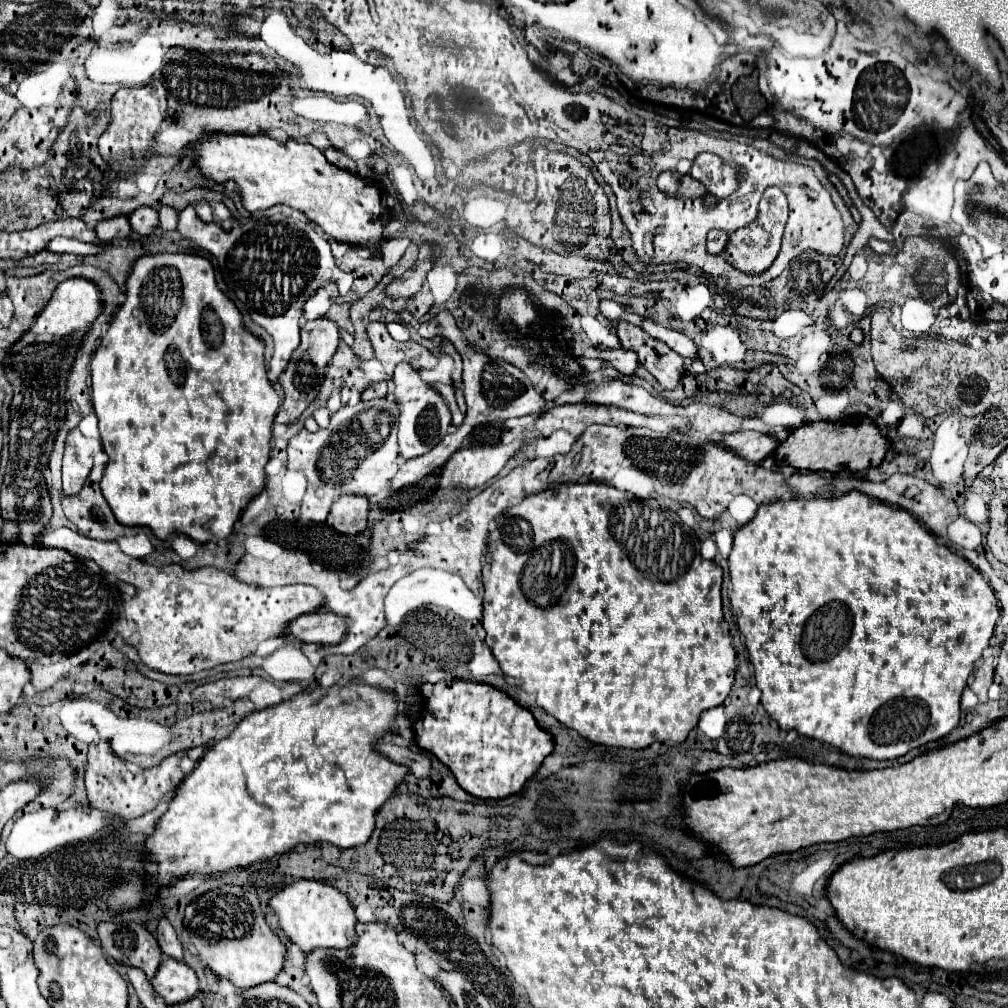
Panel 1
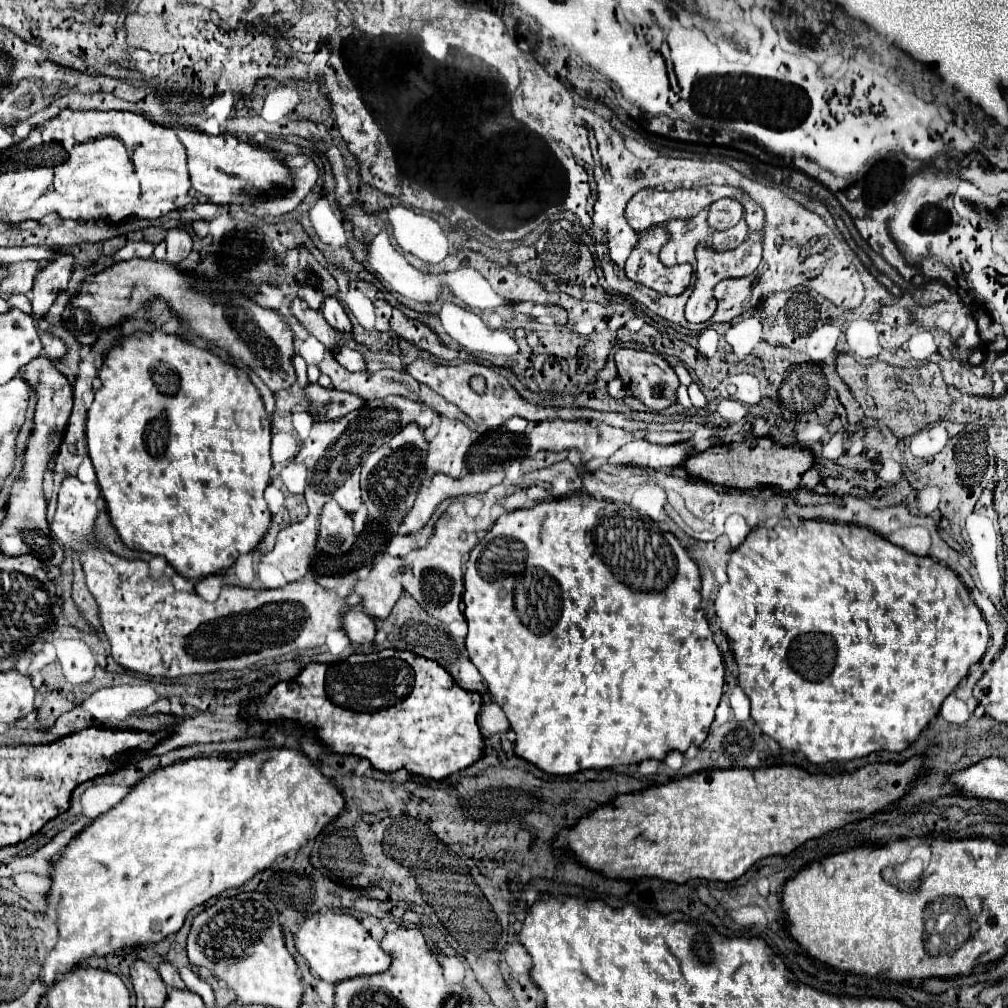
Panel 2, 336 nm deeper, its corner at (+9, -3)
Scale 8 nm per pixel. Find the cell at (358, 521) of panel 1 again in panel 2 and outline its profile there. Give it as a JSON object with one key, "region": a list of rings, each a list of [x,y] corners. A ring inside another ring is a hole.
{"region":[[[328,501],[320,515],[318,547],[328,555],[346,553],[354,545],[352,517],[336,501]]]}

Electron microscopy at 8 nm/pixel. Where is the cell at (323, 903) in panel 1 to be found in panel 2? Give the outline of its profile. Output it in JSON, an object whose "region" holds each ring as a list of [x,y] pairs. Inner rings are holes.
{"region":[[[334,911],[308,917],[296,933],[296,949],[308,961],[310,969],[316,971],[320,979],[332,985],[362,975],[384,973],[392,963],[392,957],[382,951],[380,943],[370,937],[370,933],[362,927],[358,919]]]}

